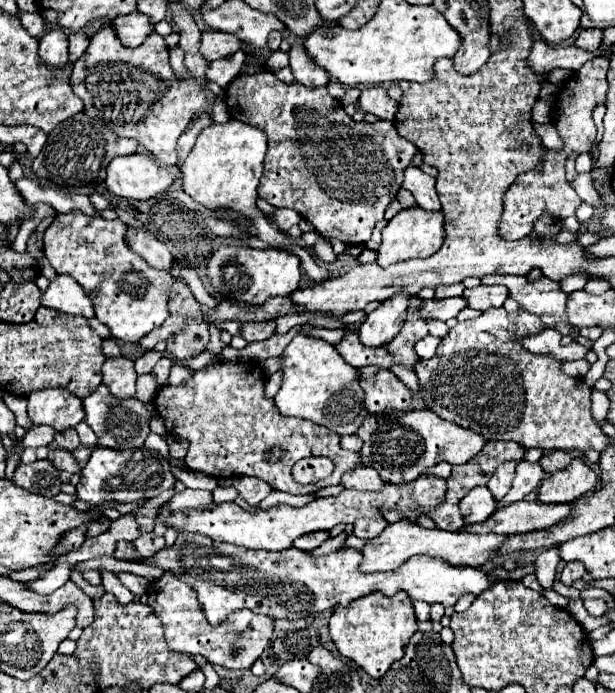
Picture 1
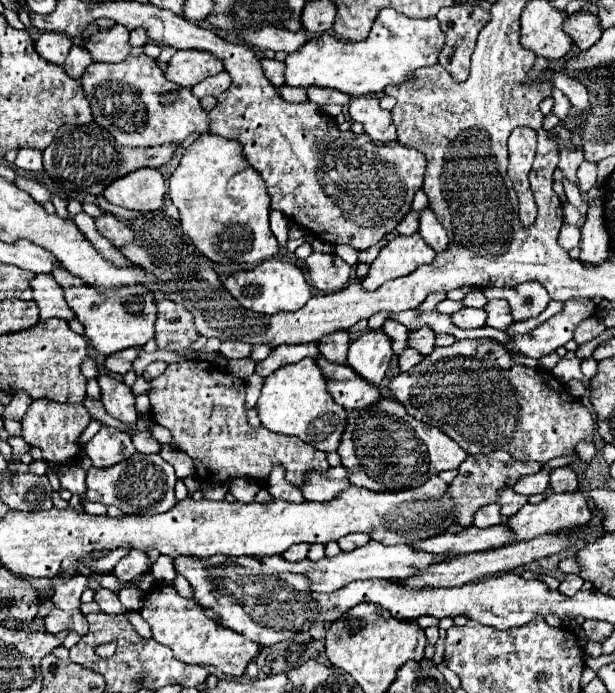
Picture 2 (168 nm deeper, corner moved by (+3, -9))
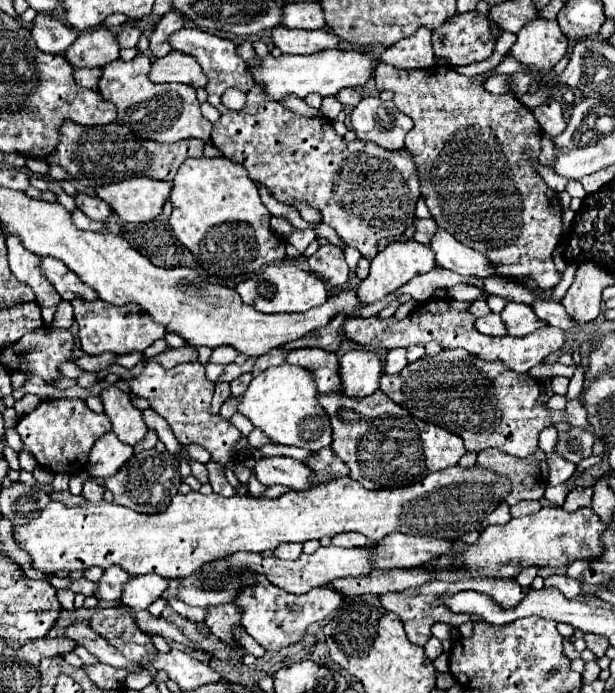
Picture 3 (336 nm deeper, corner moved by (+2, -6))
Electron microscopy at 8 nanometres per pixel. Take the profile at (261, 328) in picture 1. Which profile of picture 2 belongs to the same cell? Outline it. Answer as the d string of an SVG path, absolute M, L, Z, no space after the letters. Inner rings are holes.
M225 342L219 346L219 354L225 356L227 360L233 360L233 358L247 358L251 352L251 344L241 344L241 342Z

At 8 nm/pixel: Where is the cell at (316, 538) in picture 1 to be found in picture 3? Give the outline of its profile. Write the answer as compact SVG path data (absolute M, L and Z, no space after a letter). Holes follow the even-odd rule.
M286 543L286 545L278 545L274 549L274 555L278 559L298 559L302 555L302 543Z

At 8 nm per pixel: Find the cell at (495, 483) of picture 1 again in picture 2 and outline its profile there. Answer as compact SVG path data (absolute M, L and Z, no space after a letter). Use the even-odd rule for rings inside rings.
M505 488L505 492L501 492L501 496L499 496L499 506L501 506L501 514L505 516L505 518L509 518L509 516L513 516L513 514L517 514L525 504L529 502L529 498L527 496L519 496L517 492L513 492L511 488Z

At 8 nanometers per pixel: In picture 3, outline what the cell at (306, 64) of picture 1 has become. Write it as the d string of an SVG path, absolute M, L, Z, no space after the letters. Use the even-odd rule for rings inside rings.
M340 89L340 93L336 95L336 99L346 107L358 105L362 97L364 97L364 89Z

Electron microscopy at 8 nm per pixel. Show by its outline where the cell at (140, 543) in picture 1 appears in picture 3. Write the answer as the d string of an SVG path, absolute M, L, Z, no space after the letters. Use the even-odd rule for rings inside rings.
M112 565L110 569L104 571L102 579L98 581L98 599L104 601L116 601L122 597L126 583L130 581L130 573L126 573L124 569L118 569L118 565Z

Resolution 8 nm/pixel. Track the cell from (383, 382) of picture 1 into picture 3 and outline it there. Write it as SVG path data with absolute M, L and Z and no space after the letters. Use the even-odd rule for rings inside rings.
M294 349L288 355L288 363L302 365L314 373L320 393L338 393L342 389L338 373L338 355L324 349Z

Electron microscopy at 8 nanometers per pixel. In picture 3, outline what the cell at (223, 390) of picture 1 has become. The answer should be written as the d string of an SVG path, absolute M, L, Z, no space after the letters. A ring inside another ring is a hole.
M148 361L142 375L138 375L134 379L130 389L138 397L150 399L150 407L168 421L176 439L182 445L190 445L190 443L202 445L210 453L212 461L222 467L226 467L232 461L232 457L236 457L234 447L242 439L242 435L228 419L212 413L214 383L206 379L206 371L204 371L202 363L198 363L198 361L180 363L174 369L162 369L156 361Z

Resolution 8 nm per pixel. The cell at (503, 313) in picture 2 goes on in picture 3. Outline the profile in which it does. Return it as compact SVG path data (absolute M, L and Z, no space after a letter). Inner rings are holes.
M508 301L500 315L502 315L502 321L506 325L508 335L528 335L534 329L544 325L544 321L540 321L536 317L534 309L530 305L526 305L526 303Z

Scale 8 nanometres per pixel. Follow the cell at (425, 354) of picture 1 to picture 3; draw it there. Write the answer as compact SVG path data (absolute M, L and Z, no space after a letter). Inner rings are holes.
M400 347L400 349L392 349L388 355L386 355L386 373L388 375L394 375L394 373L400 373L408 361L406 361L406 349Z

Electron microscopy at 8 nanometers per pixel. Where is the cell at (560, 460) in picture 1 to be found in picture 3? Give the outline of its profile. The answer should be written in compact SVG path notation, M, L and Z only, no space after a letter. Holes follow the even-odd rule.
M574 487L566 501L564 501L564 509L566 511L576 511L580 507L590 507L590 497L592 497L592 487Z

